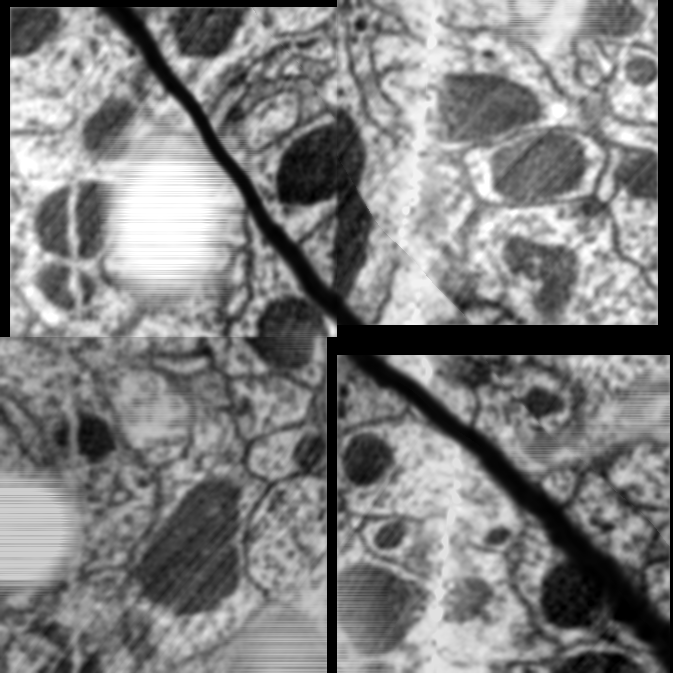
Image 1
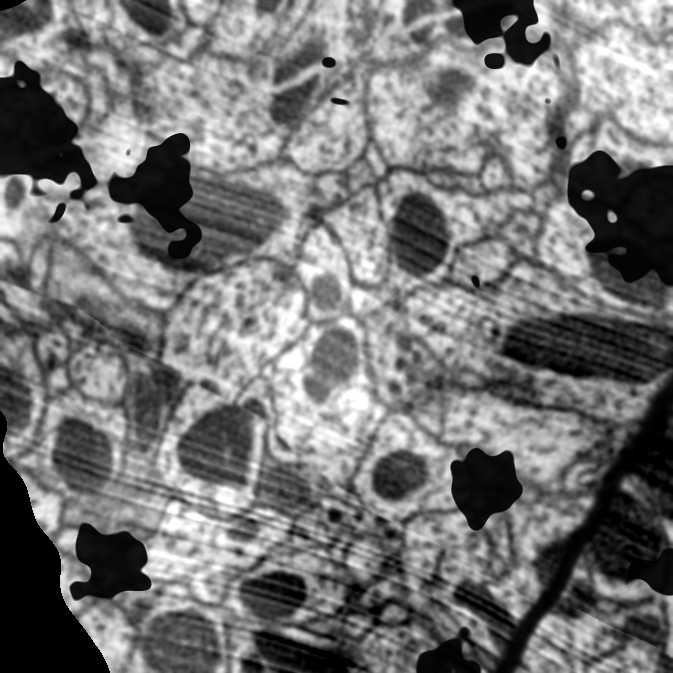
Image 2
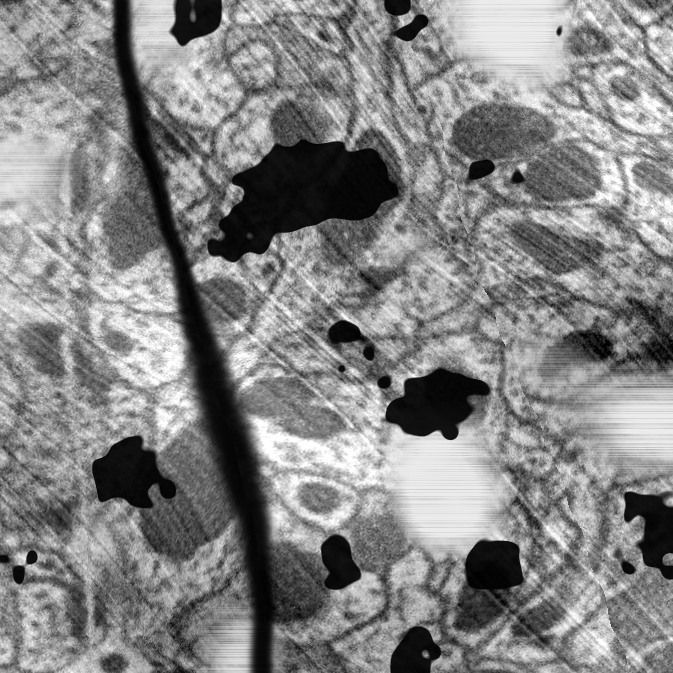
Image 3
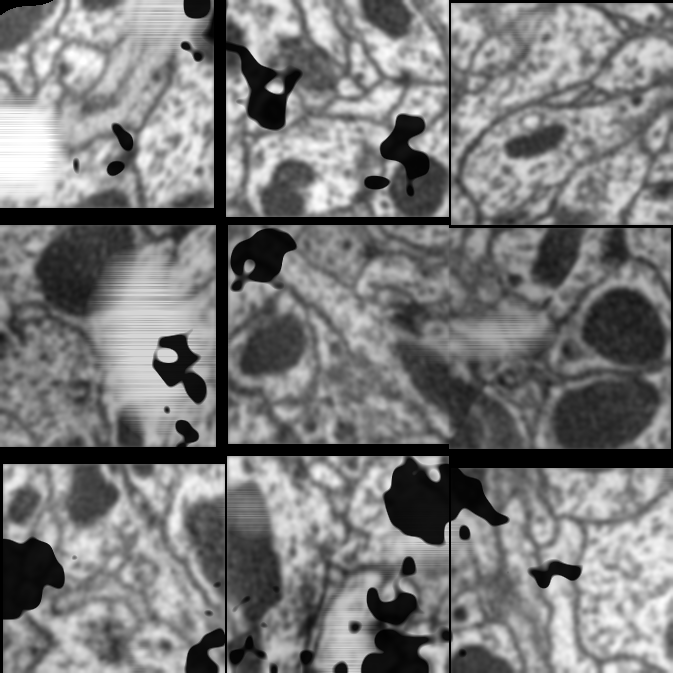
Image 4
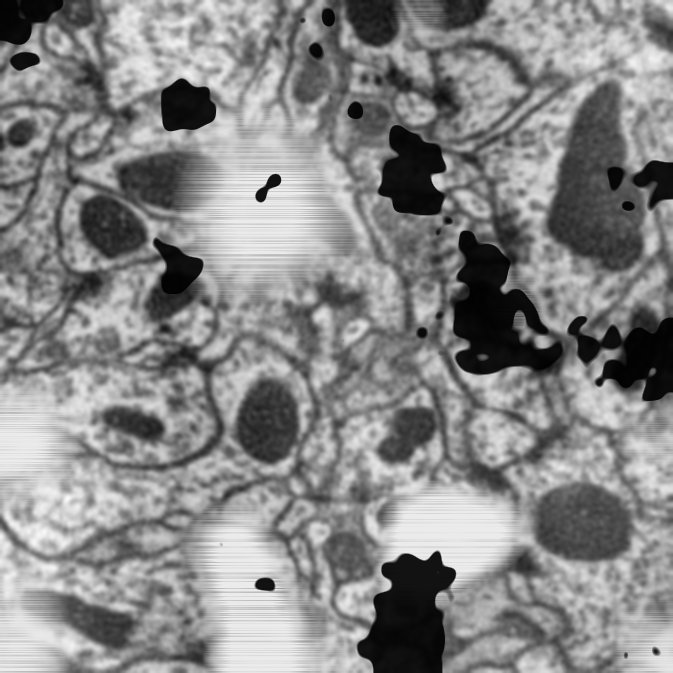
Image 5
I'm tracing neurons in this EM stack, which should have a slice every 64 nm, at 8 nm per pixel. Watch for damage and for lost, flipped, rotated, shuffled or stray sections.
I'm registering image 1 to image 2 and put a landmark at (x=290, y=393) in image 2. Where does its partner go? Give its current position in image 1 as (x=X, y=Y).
(x=379, y=499)

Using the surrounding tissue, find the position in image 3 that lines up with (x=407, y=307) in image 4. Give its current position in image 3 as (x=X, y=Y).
(x=369, y=284)

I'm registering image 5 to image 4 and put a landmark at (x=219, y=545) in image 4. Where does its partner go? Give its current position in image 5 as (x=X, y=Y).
(x=615, y=220)

